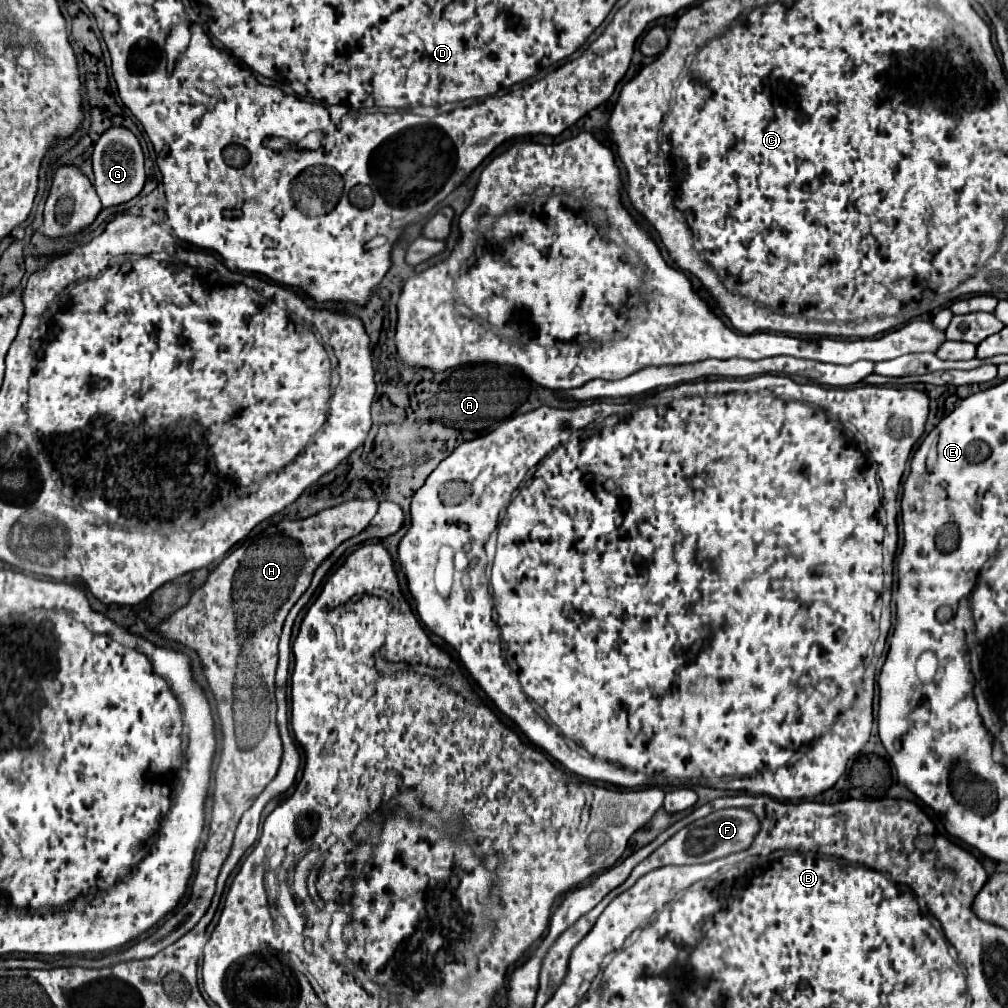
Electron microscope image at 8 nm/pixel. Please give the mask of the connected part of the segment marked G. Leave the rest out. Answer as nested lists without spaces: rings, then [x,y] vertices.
[[[111,126],[107,132],[103,132],[93,150],[93,172],[95,172],[93,186],[101,198],[103,208],[125,204],[143,190],[147,180],[143,166],[143,150],[131,130],[121,126]]]

